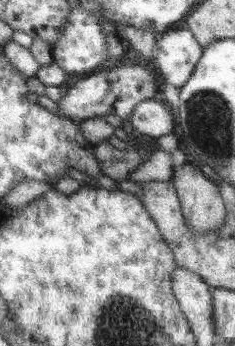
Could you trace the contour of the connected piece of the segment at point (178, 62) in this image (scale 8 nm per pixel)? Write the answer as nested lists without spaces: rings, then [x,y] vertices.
[[[188,28],[166,30],[157,37],[153,67],[163,79],[181,88],[195,72],[201,50],[204,48]]]

